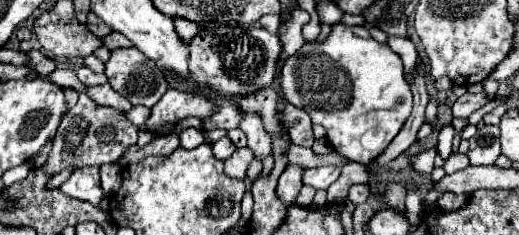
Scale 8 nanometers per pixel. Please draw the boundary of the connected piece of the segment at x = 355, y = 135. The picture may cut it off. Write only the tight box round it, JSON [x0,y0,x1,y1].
[279,22,413,164]

